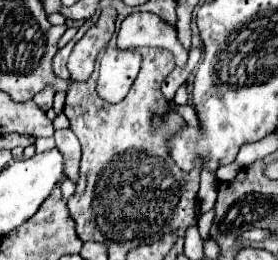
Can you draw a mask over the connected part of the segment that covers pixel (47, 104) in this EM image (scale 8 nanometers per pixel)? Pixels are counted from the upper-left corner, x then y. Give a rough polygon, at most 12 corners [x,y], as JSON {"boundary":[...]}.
{"boundary":[[47,85],[41,93],[33,97],[33,101],[49,111],[53,107],[55,89]]}

